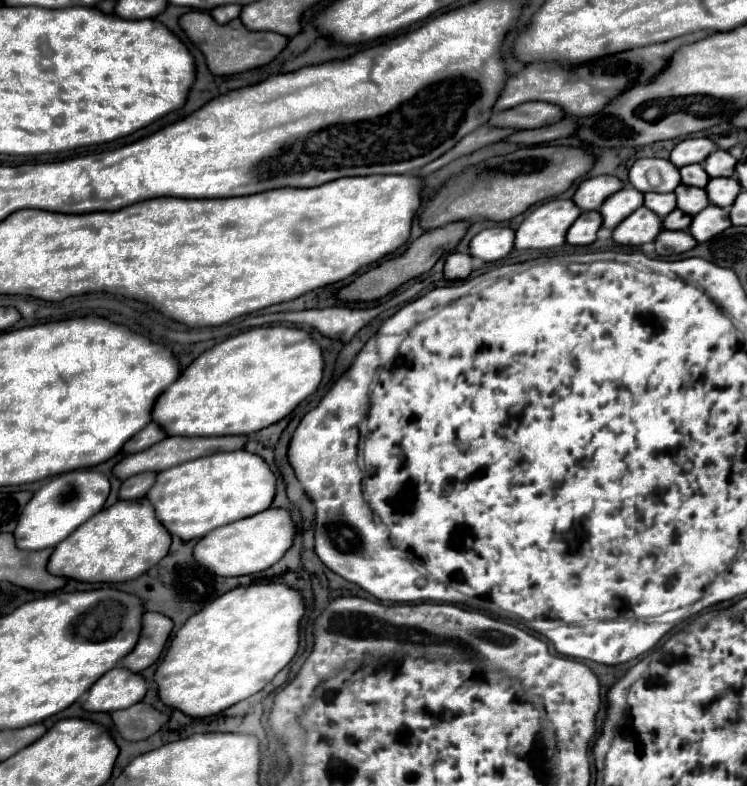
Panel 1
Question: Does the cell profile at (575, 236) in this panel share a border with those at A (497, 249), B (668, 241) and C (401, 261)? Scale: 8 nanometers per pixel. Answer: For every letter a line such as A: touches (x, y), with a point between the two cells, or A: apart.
A: apart
B: apart
C: apart

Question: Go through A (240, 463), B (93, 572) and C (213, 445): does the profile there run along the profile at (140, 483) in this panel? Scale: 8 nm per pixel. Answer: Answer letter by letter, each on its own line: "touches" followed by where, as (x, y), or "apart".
A: touches (152, 485)
B: touches (132, 499)
C: touches (138, 473)

